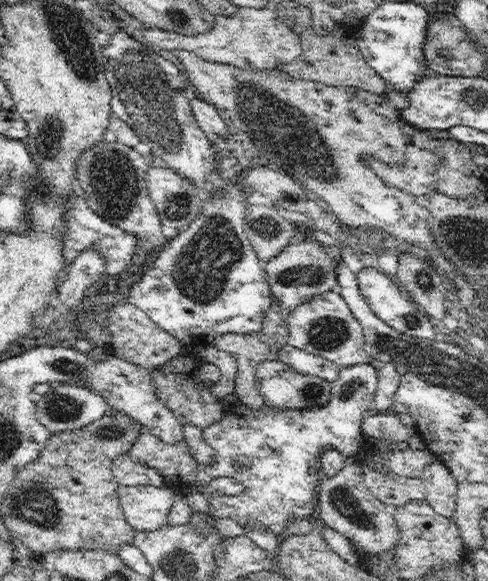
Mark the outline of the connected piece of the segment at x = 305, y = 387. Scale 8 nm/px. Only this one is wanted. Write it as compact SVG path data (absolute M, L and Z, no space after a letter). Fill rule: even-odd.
M264 360L257 369L258 388L265 403L276 409L314 407L331 396L331 383L318 377L302 376L280 360Z

